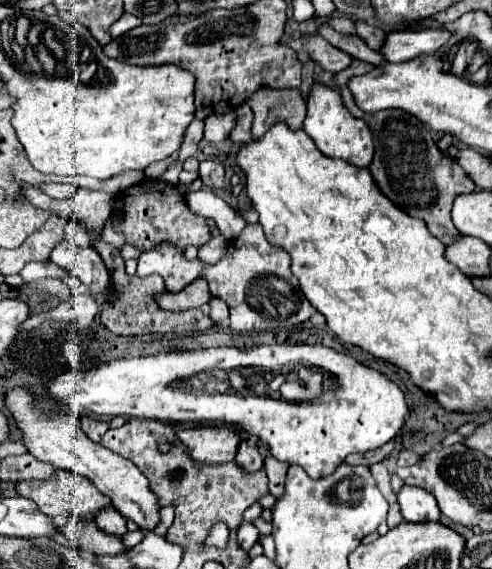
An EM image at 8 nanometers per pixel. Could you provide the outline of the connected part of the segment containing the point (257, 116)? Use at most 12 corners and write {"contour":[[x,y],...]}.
{"contour":[[258,88],[248,106],[252,136],[274,120],[300,128],[306,98],[300,88]]}

